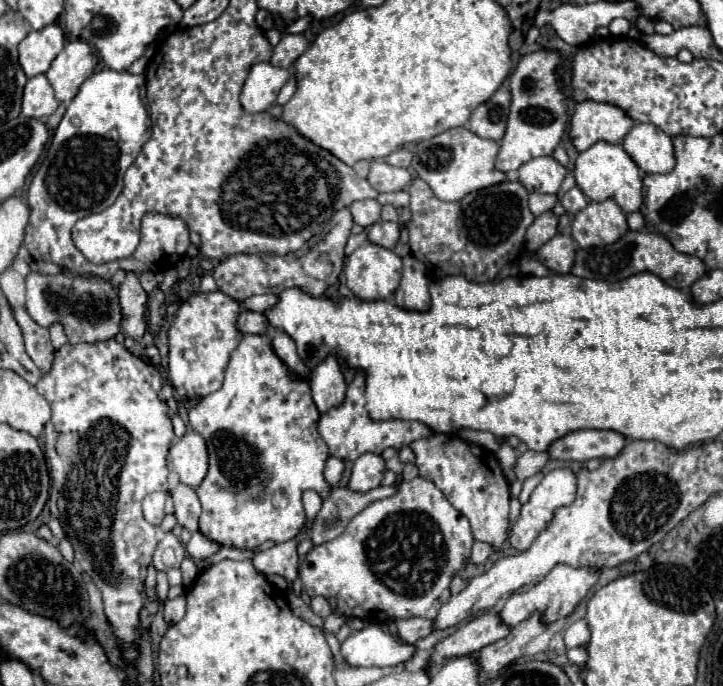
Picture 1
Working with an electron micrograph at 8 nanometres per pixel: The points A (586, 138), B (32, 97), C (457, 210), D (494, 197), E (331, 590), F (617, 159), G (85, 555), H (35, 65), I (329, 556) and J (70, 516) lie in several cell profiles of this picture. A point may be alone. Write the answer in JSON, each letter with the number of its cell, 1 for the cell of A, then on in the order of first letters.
{"A":1,"B":2,"C":3,"D":3,"E":4,"F":5,"G":6,"H":7,"I":4,"J":6}

